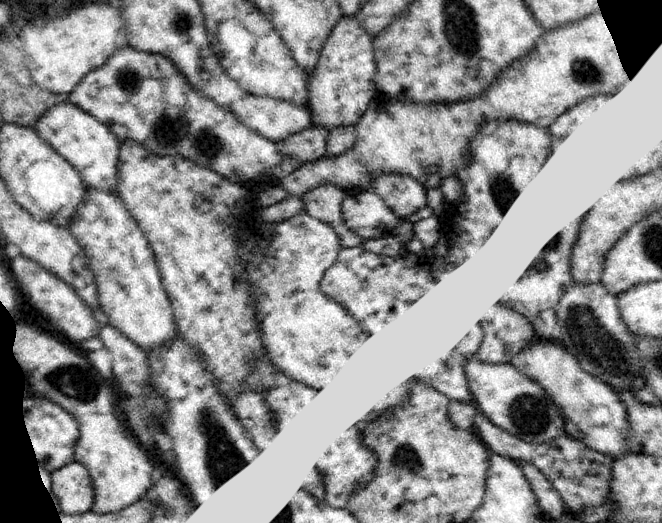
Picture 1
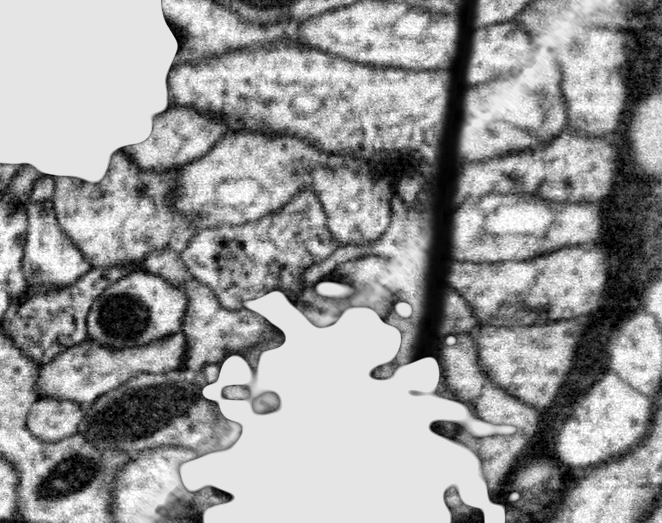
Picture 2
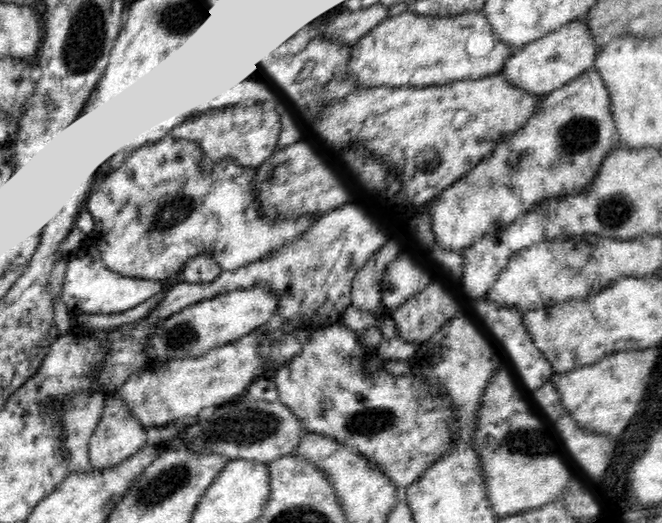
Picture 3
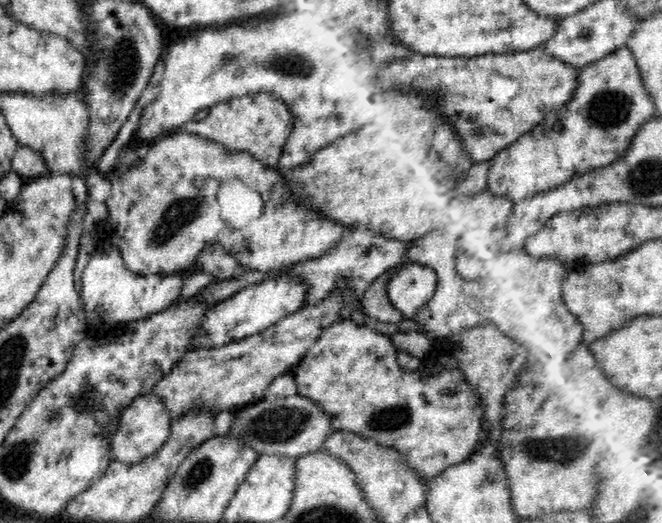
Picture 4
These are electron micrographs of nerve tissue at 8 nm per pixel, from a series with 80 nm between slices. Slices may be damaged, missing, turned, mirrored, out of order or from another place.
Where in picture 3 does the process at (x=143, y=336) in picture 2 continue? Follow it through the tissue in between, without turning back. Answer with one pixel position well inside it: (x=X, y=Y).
(x=216, y=321)

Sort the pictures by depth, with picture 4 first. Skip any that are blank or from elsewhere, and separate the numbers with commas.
4, 3, 1, 2

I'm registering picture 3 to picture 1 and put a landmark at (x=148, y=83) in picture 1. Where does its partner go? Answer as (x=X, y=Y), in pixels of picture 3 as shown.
(x=568, y=153)

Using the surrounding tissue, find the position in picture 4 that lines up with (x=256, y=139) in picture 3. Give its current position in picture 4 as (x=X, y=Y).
(x=269, y=140)

